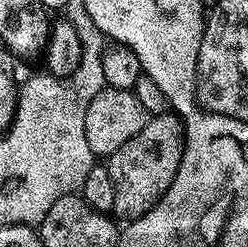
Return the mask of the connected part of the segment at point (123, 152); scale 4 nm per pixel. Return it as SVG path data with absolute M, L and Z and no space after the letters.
M166 113L152 116L143 125L143 129L139 129L139 133L135 133L135 137L131 137L131 141L127 141L127 145L119 145L119 149L115 149L115 153L108 156L107 166L111 173L111 185L115 185L115 205L112 214L118 220L132 221L143 217L143 213L147 213L159 202L163 193L167 193L171 181L175 181L175 173L179 169L184 144L184 122L176 114Z

